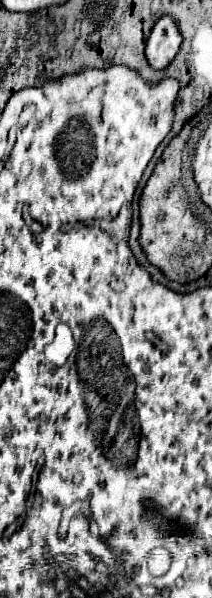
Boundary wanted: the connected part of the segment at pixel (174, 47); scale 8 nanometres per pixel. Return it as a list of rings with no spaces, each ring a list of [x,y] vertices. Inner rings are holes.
[[[160,17],[146,43],[146,59],[152,69],[166,69],[180,49],[180,31],[170,17]]]

